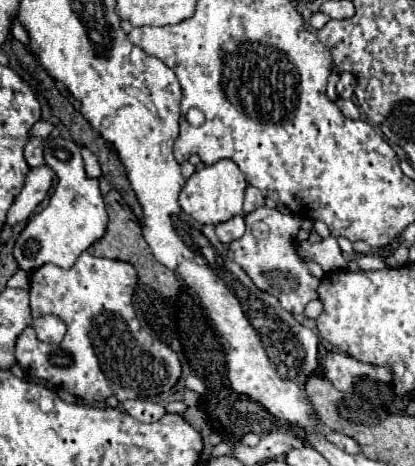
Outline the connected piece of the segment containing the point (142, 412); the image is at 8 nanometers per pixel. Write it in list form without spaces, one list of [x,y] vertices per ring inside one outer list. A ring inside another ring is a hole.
[[[137,398],[121,401],[123,411],[127,411],[131,417],[135,417],[141,423],[153,423],[165,415],[165,407],[157,405],[148,398]]]

